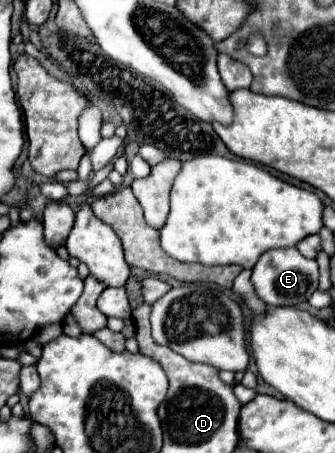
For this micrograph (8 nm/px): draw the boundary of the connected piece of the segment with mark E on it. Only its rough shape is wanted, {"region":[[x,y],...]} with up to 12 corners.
{"region":[[296,248],[268,250],[252,284],[268,306],[318,290],[318,264]]}

